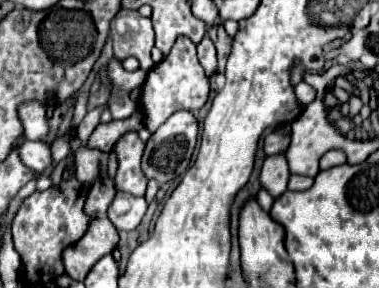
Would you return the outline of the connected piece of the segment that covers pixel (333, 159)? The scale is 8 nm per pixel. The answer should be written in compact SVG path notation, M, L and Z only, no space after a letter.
M331 150L331 152L323 154L323 158L321 158L321 170L333 168L333 166L341 166L345 162L347 162L347 158L345 158L343 150Z

